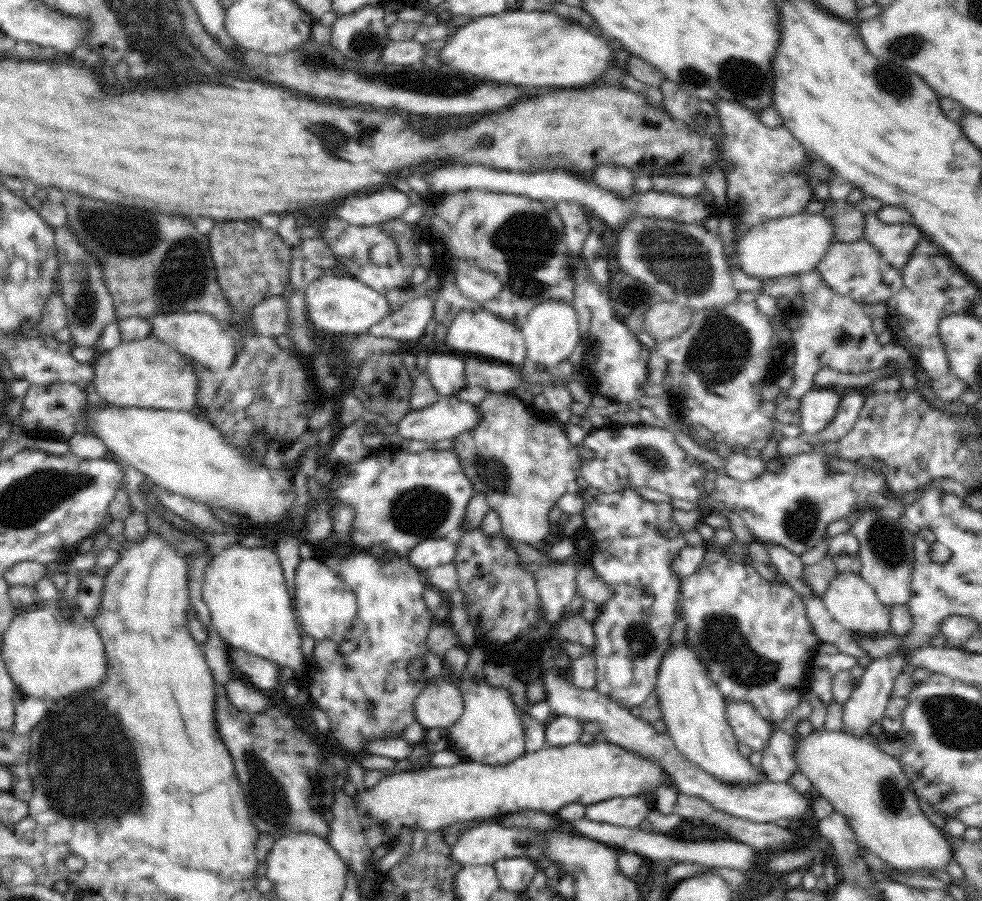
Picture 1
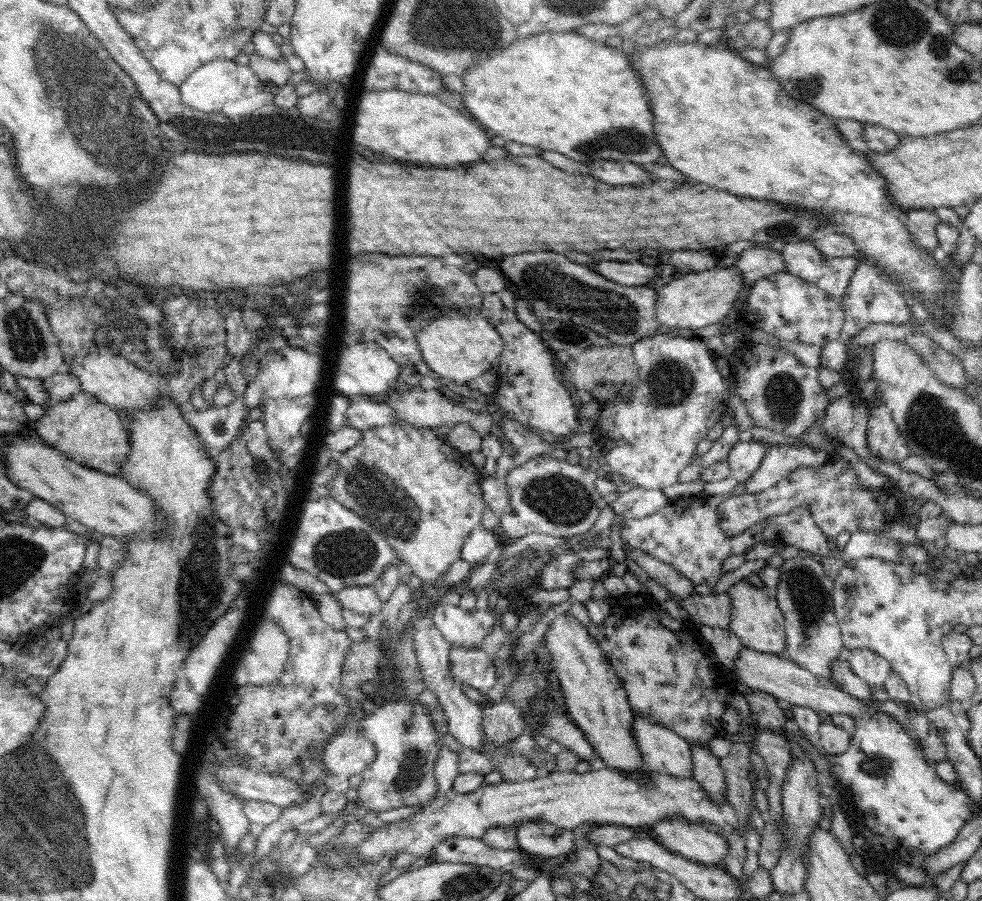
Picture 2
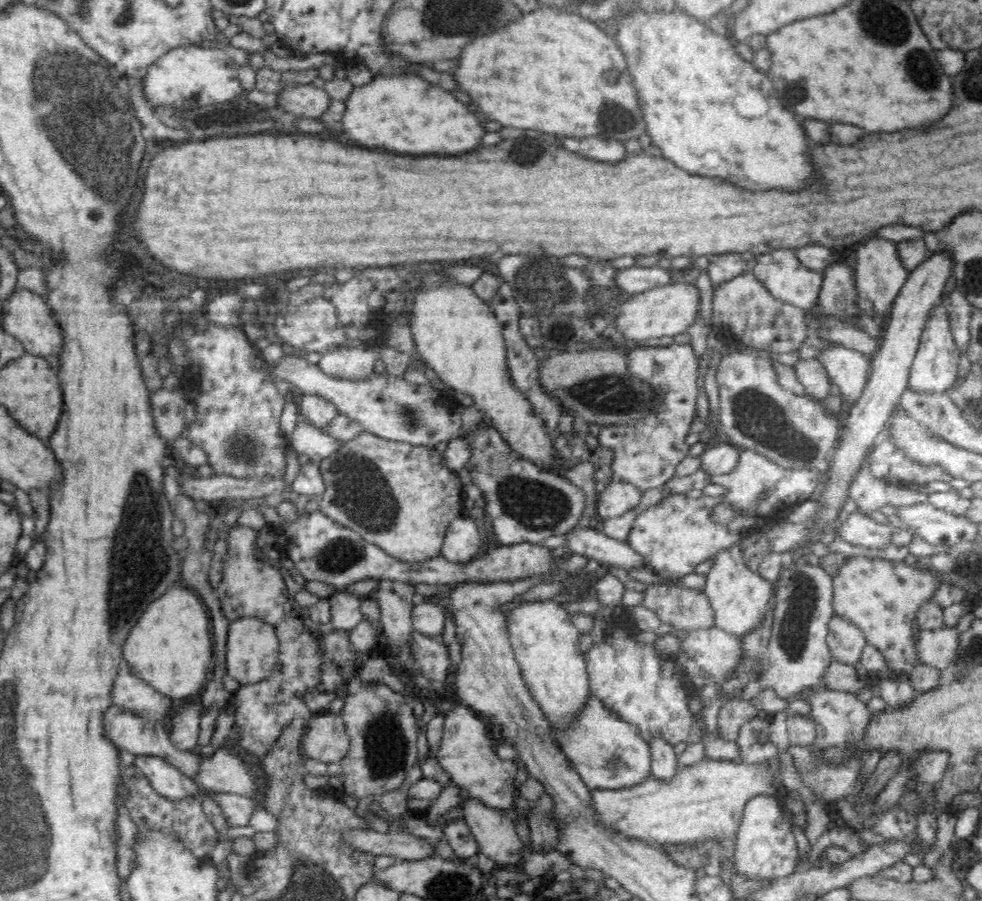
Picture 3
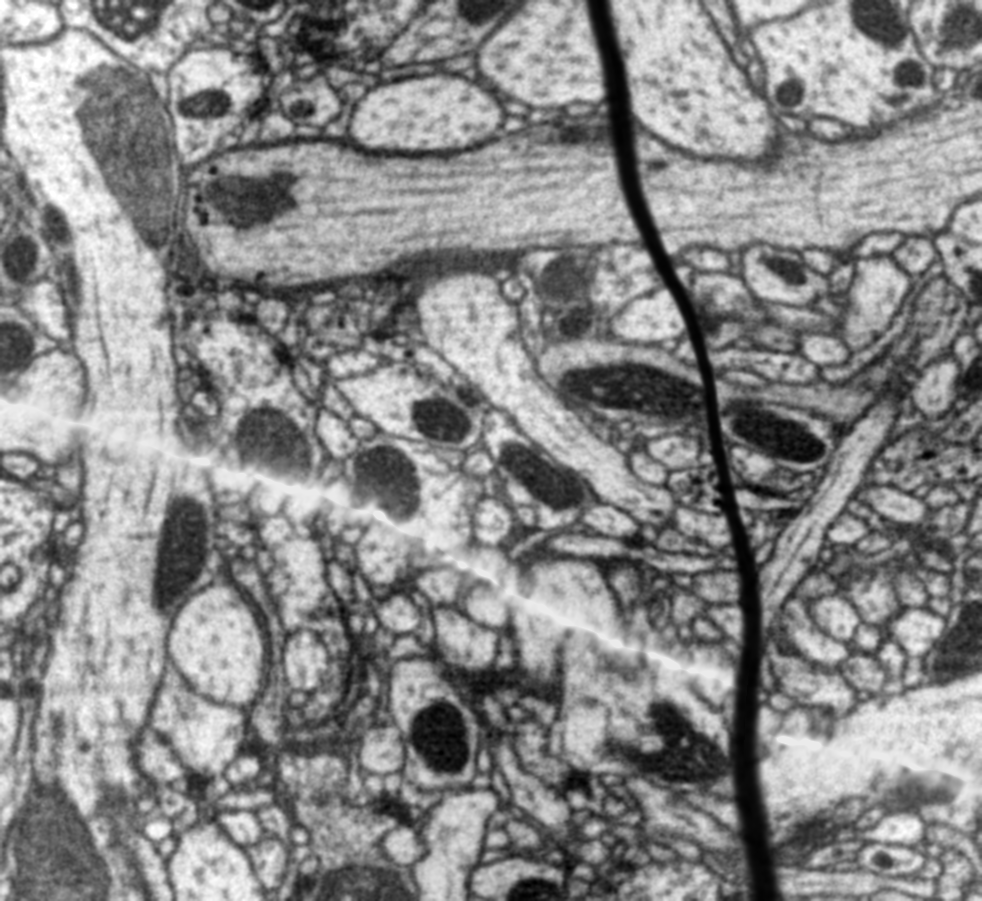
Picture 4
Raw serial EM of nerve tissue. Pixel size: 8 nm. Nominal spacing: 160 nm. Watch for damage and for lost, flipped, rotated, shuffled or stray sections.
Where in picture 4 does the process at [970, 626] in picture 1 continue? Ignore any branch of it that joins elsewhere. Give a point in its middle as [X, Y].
[834, 614]

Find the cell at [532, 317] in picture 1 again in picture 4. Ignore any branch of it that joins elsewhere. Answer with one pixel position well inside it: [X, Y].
[462, 316]

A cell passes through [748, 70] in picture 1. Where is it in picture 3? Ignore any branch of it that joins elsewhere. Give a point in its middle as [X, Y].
[553, 71]

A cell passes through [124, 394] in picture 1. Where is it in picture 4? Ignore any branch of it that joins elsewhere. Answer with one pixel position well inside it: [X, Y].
[53, 382]

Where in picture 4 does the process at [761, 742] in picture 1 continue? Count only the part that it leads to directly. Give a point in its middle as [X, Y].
[653, 726]

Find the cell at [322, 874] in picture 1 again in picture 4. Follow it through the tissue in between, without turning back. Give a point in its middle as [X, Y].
[214, 885]

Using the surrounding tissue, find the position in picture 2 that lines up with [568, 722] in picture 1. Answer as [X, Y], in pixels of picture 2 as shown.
[490, 767]

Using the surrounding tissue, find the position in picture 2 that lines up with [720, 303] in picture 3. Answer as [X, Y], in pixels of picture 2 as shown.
[743, 290]

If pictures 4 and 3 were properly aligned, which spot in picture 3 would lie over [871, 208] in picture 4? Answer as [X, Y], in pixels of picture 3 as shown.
[867, 196]

